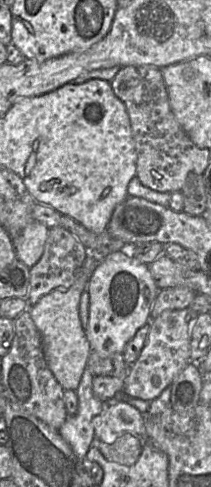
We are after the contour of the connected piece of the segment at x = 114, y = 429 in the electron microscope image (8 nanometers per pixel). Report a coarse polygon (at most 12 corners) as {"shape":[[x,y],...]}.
{"shape":[[122,400],[107,403],[95,439],[121,432],[144,438],[144,415]]}

